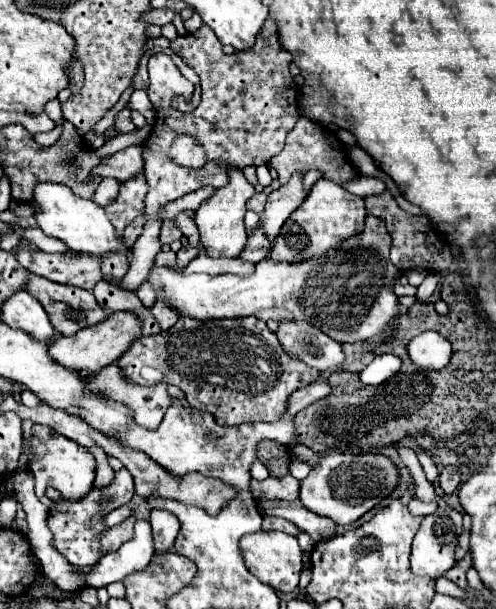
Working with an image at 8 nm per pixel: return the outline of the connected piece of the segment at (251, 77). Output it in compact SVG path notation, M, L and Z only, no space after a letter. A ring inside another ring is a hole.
M267 19L263 29L257 35L257 43L253 45L251 51L235 51L233 55L225 55L221 49L221 43L217 39L217 35L213 33L213 29L209 29L207 25L203 25L199 31L195 33L187 33L183 37L177 37L175 41L171 41L171 49L173 53L181 55L181 59L195 69L195 73L201 79L201 103L197 105L195 111L191 113L183 113L173 109L171 99L173 99L173 91L171 91L171 83L151 83L149 85L149 99L155 107L155 123L149 143L143 143L143 159L145 159L145 179L149 185L147 197L145 197L145 225L143 225L143 233L137 237L135 245L133 245L133 255L131 255L131 265L129 271L125 275L125 283L123 289L133 291L135 287L141 285L141 281L147 275L147 269L153 267L155 255L161 251L161 243L159 243L159 229L161 229L161 219L159 213L161 209L169 203L175 201L177 197L183 197L203 185L213 185L213 187L223 187L229 183L229 169L237 167L237 169L245 169L247 165L263 165L267 163L273 155L277 155L283 145L285 145L285 137L287 133L293 129L295 119L299 119L299 103L295 109L295 83L293 83L293 75L289 73L289 63L291 63L291 55L279 45L277 41L277 25ZM189 133L195 141L201 143L201 147L207 153L207 165L203 165L201 169L185 169L173 161L169 161L169 145L173 145L173 141L177 139L177 135L185 135Z

